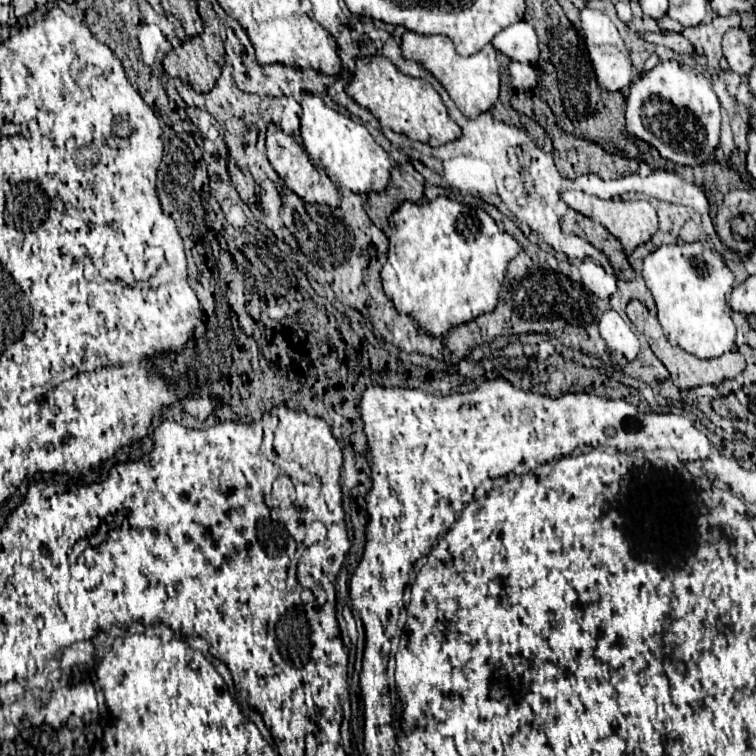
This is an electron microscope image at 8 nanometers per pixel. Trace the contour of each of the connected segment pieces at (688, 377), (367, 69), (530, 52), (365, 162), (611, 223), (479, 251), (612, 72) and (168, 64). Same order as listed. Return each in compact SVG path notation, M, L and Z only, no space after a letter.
M632 300L626 308L626 314L628 318L634 322L634 326L646 336L648 344L652 346L652 352L660 358L660 362L668 368L670 376L672 376L672 382L680 388L680 390L692 390L692 388L698 388L698 386L704 386L704 384L720 384L724 380L730 380L730 378L736 378L744 368L746 368L746 362L744 362L744 356L740 352L728 352L720 358L714 358L714 360L700 360L692 354L688 354L686 350L682 350L680 346L672 346L666 336L662 334L660 330L660 324L658 320L652 318L652 314L648 312L648 308L638 302L638 300Z
M382 56L356 58L354 78L348 84L346 92L356 104L370 110L384 128L406 134L410 140L424 142L428 146L442 146L462 134L460 128L448 116L442 98L430 82L402 74L390 60Z
M516 22L492 38L492 46L514 62L536 64L538 60L538 36L526 22Z
M304 94L300 104L302 104L300 132L302 132L304 148L312 156L312 160L322 164L330 176L334 176L342 186L350 188L356 194L382 192L390 180L392 166L388 154L384 152L382 146L374 142L368 128L328 108L318 96Z
M568 190L568 192L562 192L562 200L574 208L576 212L592 218L594 222L602 224L612 236L616 236L620 240L620 244L624 246L624 252L626 254L632 254L634 248L642 246L644 242L648 242L656 228L658 228L658 216L656 216L656 210L652 208L652 204L648 200L632 200L632 202L624 202L620 198L616 200L602 200L598 196L590 196L590 194L584 194L584 192L574 192L574 190Z
M438 196L432 202L404 202L390 218L390 250L388 262L382 268L382 288L396 310L408 314L420 332L444 336L450 328L466 324L496 308L508 262L520 252L520 244L510 234L500 232L496 222L480 208L464 206L446 196Z
M584 8L580 18L582 18L582 30L584 30L584 40L586 40L588 56L590 56L590 62L592 62L594 74L596 74L596 82L600 84L600 88L604 88L608 92L616 92L616 90L622 90L622 88L630 86L630 82L632 82L630 52L628 52L620 32L618 32L618 28L600 10Z
M190 38L178 48L168 52L162 60L164 70L172 78L180 78L196 92L210 92L224 66L224 40L214 38Z

